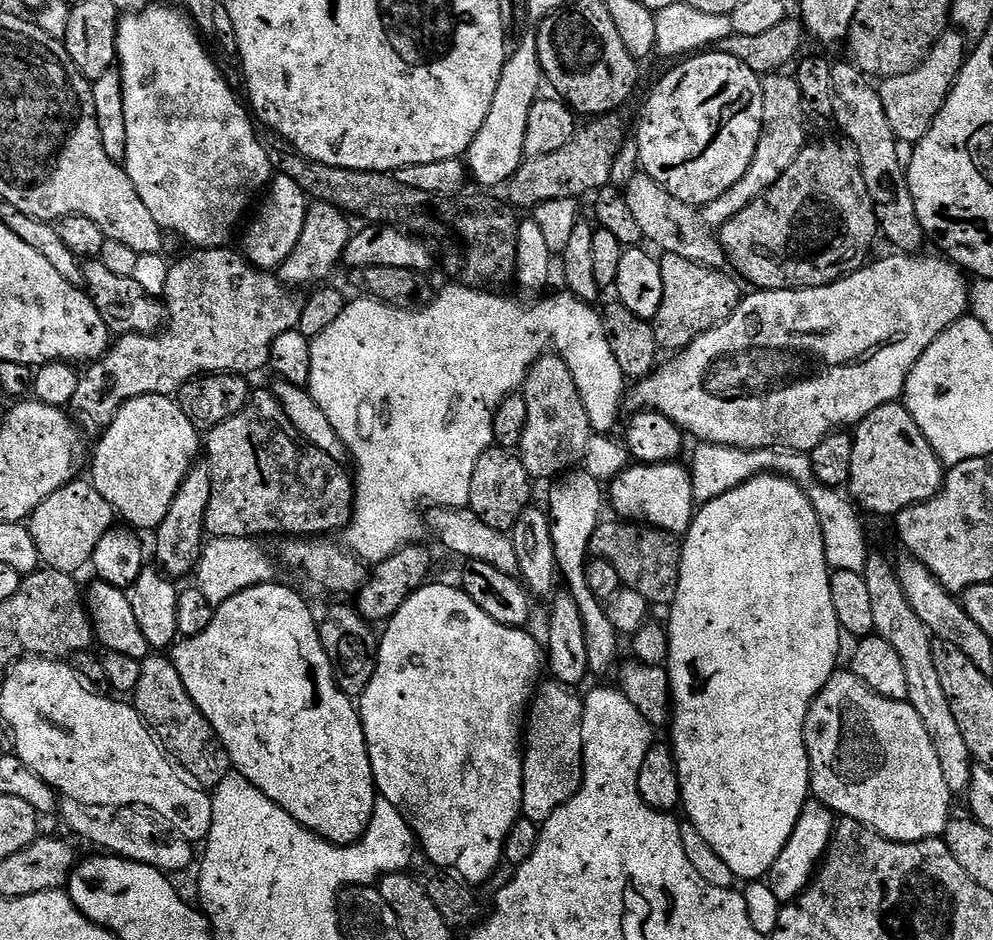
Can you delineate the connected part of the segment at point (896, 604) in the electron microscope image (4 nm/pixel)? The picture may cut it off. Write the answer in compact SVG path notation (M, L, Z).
M869 555L863 573L870 593L875 635L890 642L890 646L898 650L898 658L902 658L902 670L906 670L907 702L914 706L914 710L918 710L918 718L922 718L922 726L926 726L930 742L934 742L934 754L938 754L938 763L942 765L942 778L946 778L946 786L953 794L967 793L974 761L972 752L966 746L966 738L962 738L962 729L950 711L950 702L946 699L942 681L938 679L938 670L934 667L934 637L922 618L914 614L914 606L910 606L902 590L902 582L898 582L898 574L891 559L888 561L884 556Z

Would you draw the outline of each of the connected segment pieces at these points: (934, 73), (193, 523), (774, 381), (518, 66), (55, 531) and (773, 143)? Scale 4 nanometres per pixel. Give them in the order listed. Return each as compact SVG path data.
M959 30L944 32L918 67L906 74L898 74L879 85L882 107L886 110L886 119L890 122L890 130L894 130L897 141L904 143L905 140L908 146L914 146L919 140L926 138L934 118L938 118L938 110L942 110L962 70L966 55L964 44L966 45L966 37L963 32Z
M193 466L188 471L188 476L182 482L170 510L160 527L155 529L156 536L156 560L155 563L169 577L184 576L195 573L197 564L200 563L200 553L203 552L206 543L204 530L204 511L210 502L210 490L212 489L212 475L207 466Z
M891 254L885 260L873 259L871 263L841 280L836 280L826 286L817 288L795 288L794 290L778 290L777 292L753 291L753 296L745 295L740 305L714 330L694 338L690 346L679 349L675 353L676 360L669 364L661 363L653 372L637 380L631 385L626 396L626 404L632 410L647 410L666 414L670 422L674 422L689 437L697 436L697 441L706 444L721 444L731 448L745 448L746 450L762 450L763 448L793 448L795 452L811 453L813 448L827 436L831 436L837 430L855 426L866 418L878 406L897 403L903 397L904 387L908 381L910 370L926 354L926 350L941 334L954 322L958 322L970 308L970 284L965 273L947 259L936 256L924 256L925 254Z
M530 26L523 32L514 52L507 55L490 112L466 153L466 166L474 180L477 179L484 186L502 186L521 167L525 159L526 125L530 107L539 99L540 84L543 85L543 82L541 63L538 60L537 32L535 27Z
M77 478L66 487L54 490L50 498L43 500L28 517L26 527L34 538L34 546L38 546L41 561L47 567L76 574L79 568L91 565L98 542L114 527L114 513L110 502L98 494L91 482Z
M773 74L763 77L762 134L758 138L754 158L744 177L734 182L734 186L730 186L726 194L718 194L714 202L703 205L702 219L709 230L718 230L726 226L726 222L730 222L734 214L742 214L742 210L746 210L746 206L750 206L754 198L766 194L766 190L770 190L770 186L774 186L774 182L778 182L778 178L782 178L782 174L786 174L786 170L794 166L794 158L798 158L798 154L810 140L808 120L810 121L810 116L804 107L804 99L791 75Z

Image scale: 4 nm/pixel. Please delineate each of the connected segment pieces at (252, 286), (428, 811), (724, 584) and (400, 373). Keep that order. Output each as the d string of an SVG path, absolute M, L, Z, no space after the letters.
M231 247L222 248L198 248L189 251L189 256L181 258L177 264L173 263L168 269L168 277L166 278L166 290L162 297L162 303L166 309L166 327L155 333L132 332L129 336L121 336L109 347L106 355L100 357L99 360L89 363L88 369L83 369L80 381L78 382L78 390L74 390L74 398L70 405L71 411L74 413L75 419L79 421L85 429L97 428L103 430L108 427L108 423L114 418L114 414L125 402L133 400L139 396L172 396L179 393L179 390L188 380L194 380L201 376L215 374L218 372L231 372L233 374L249 374L248 372L256 372L261 367L267 365L270 354L272 353L272 343L274 338L278 338L278 334L286 334L293 330L299 329L300 319L302 318L302 306L304 300L296 297L295 291L290 290L289 285L280 281L279 275L273 274L271 271L256 268L246 257L239 251L231 252Z
M429 582L424 587L419 588L410 599L398 609L392 616L392 619L383 625L382 635L378 640L376 650L376 669L374 670L374 678L370 678L370 686L366 686L366 690L358 698L358 711L360 713L360 721L364 727L366 734L366 746L370 754L370 766L374 774L374 782L376 783L376 791L386 802L390 802L395 808L401 812L412 826L412 831L415 832L419 847L422 852L425 852L434 863L437 864L437 869L451 870L460 879L468 881L473 886L479 886L483 880L488 880L496 872L496 867L501 867L504 858L504 843L510 834L510 830L514 826L516 820L522 816L522 794L524 793L524 758L522 755L522 733L526 728L526 713L529 711L530 705L534 699L534 693L538 688L538 681L541 679L540 668L542 672L542 644L535 640L524 628L511 628L510 626L502 626L502 622L494 622L494 618L490 618L490 614L486 614L486 610L482 610L477 604L468 597L459 587L451 588L448 584L435 584Z
M765 474L747 480L742 486L730 490L730 494L722 494L722 498L714 498L708 504L699 505L693 515L692 524L682 540L680 550L680 577L678 578L678 594L672 599L670 611L672 617L666 620L668 629L668 677L672 687L672 718L670 721L670 747L680 779L680 803L685 812L687 823L693 824L710 842L714 854L734 870L737 881L760 882L767 877L768 871L778 862L778 854L782 854L782 846L790 842L790 834L794 834L794 826L798 822L798 814L802 814L802 806L810 798L812 771L808 761L808 751L804 745L804 727L806 714L816 701L816 696L830 682L830 678L838 670L836 664L840 660L840 636L842 629L838 622L838 614L834 614L834 601L830 598L830 578L832 572L826 562L824 543L822 542L822 526L818 522L818 514L814 514L814 506L810 498L793 480L785 476Z
M455 282L449 283L449 288L444 288L435 293L434 299L431 304L427 304L425 308L417 308L415 310L402 310L401 308L392 308L388 304L383 304L380 300L374 300L371 298L356 298L353 302L345 303L342 314L338 317L335 322L332 323L326 330L322 330L322 334L311 337L310 343L312 349L310 350L310 378L308 379L308 393L314 398L314 402L318 402L318 406L322 406L322 411L326 413L326 418L330 418L330 426L334 426L334 430L338 430L338 438L342 438L342 442L348 447L348 455L354 461L356 460L356 472L354 468L354 487L356 490L356 502L352 510L352 521L348 523L347 528L343 529L342 540L346 545L348 551L354 553L356 556L359 556L361 560L364 561L365 565L375 566L381 564L386 558L390 558L398 550L408 547L409 544L417 543L421 539L420 535L425 535L426 525L424 522L424 517L418 511L416 513L416 504L420 504L423 500L429 500L427 503L429 505L435 506L437 508L466 508L468 507L468 499L470 498L470 478L474 478L474 466L478 466L478 458L486 451L488 448L493 447L494 441L492 435L494 434L494 414L498 410L498 406L506 397L513 395L517 390L523 389L524 380L528 377L528 372L532 369L532 364L539 356L545 355L549 350L554 350L555 355L560 356L566 362L566 366L570 366L570 374L574 374L574 382L578 386L578 394L582 394L582 402L586 406L586 414L590 418L592 423L592 431L596 433L592 436L590 442L587 443L587 453L584 456L584 468L585 471L594 475L596 480L600 481L602 484L609 483L614 477L617 476L620 472L623 472L625 468L629 465L630 457L628 451L621 443L616 443L606 437L600 436L600 432L608 432L616 424L616 419L620 416L620 404L622 408L622 401L626 396L626 381L622 370L618 367L618 362L614 359L614 350L610 350L610 342L606 338L606 330L604 329L604 318L603 315L596 310L590 310L589 305L582 304L579 302L576 296L571 294L563 294L564 296L552 296L549 300L540 300L537 304L532 304L529 308L523 308L520 304L515 304L512 300L507 300L504 297L504 294L497 294L492 290L477 290L474 288L465 288L464 285L458 284Z

